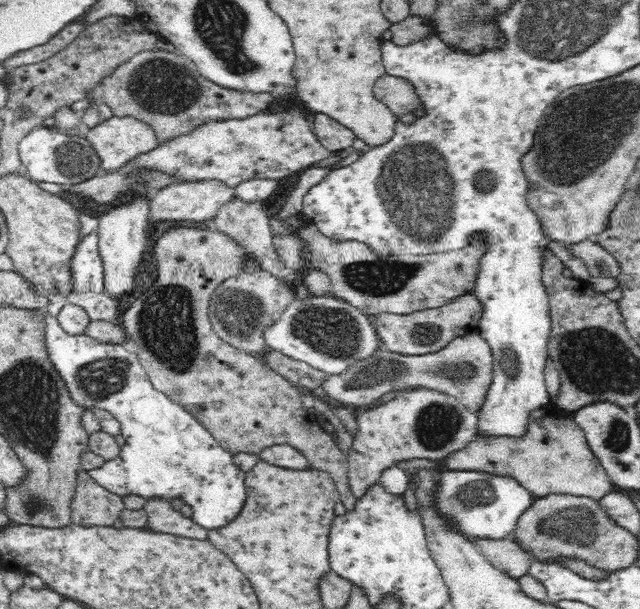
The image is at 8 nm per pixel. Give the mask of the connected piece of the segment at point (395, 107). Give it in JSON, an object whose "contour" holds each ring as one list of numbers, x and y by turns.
{"contour":[[386,75,380,78,374,86,374,94,386,105,394,115,400,115,402,119,413,119,418,115,419,101,415,100,415,94,411,92,412,86,401,78]]}

